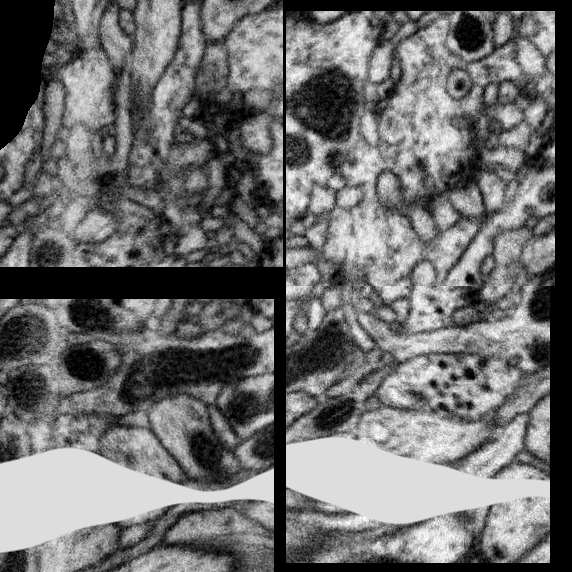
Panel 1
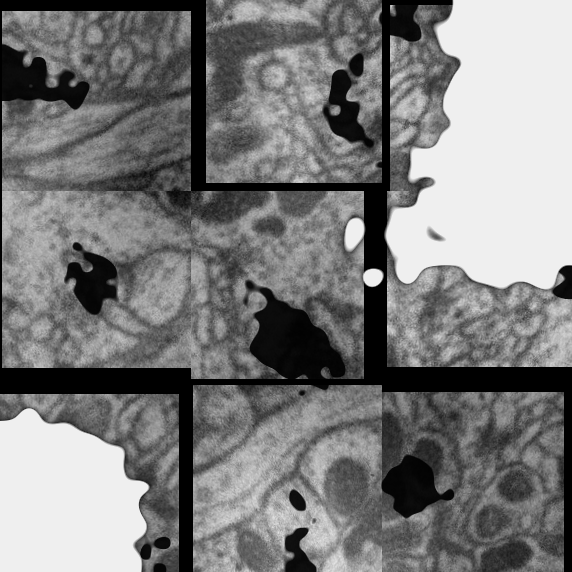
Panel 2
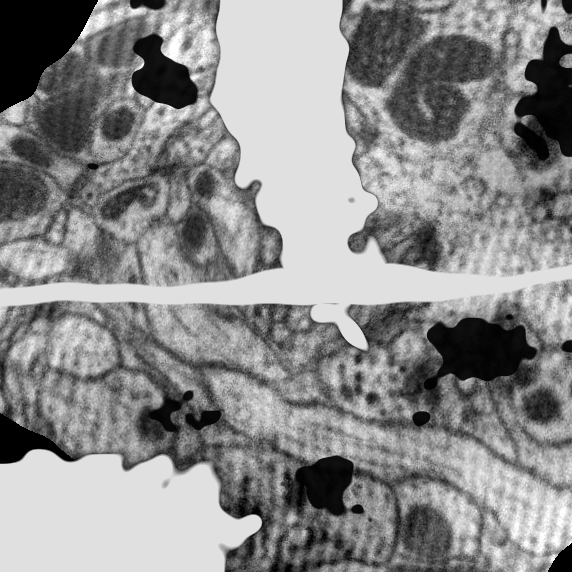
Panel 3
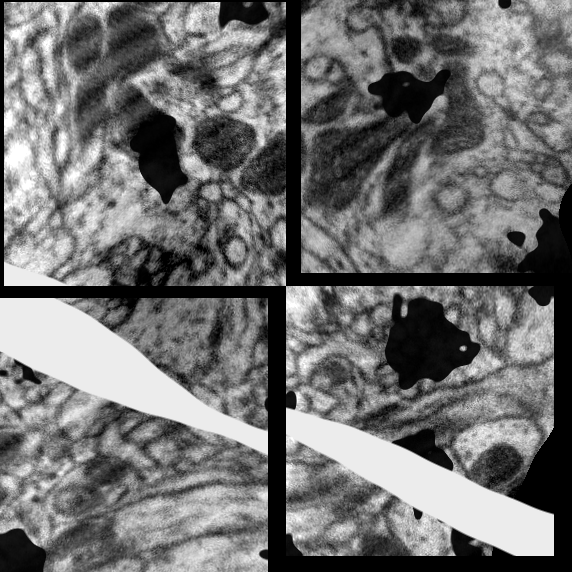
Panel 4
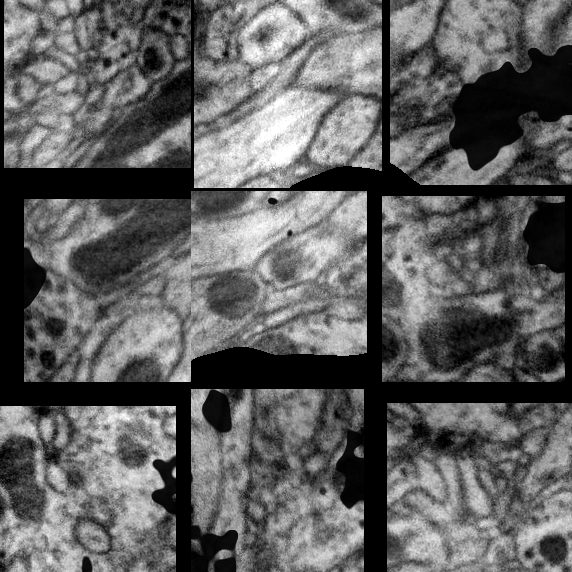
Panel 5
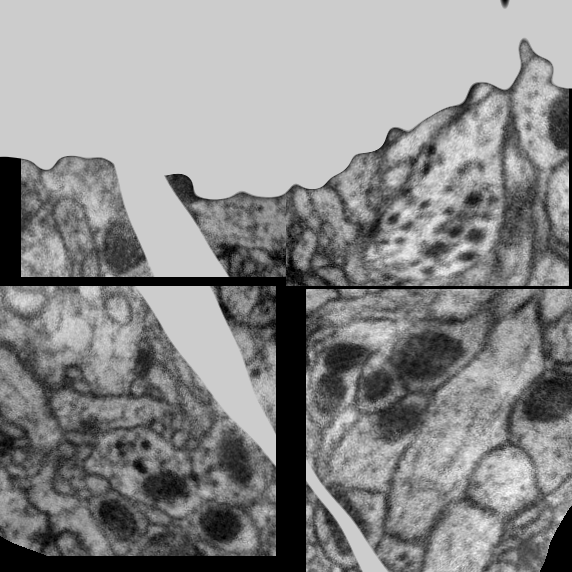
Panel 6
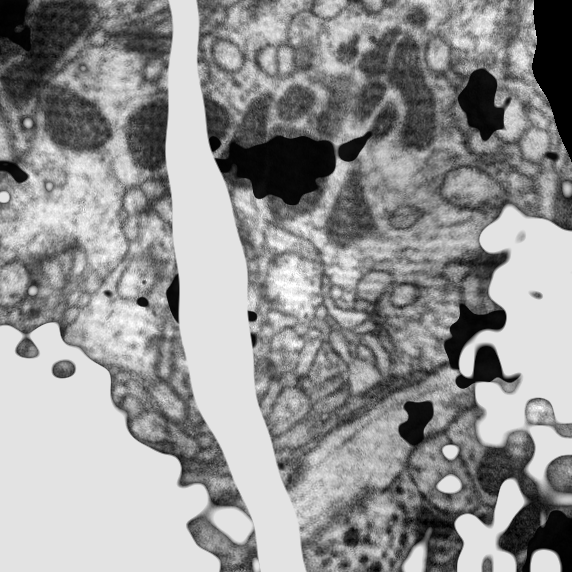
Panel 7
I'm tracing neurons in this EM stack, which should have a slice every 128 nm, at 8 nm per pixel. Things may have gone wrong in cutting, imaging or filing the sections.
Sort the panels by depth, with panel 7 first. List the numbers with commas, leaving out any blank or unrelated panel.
7, 4, 2, 3, 6, 5, 1

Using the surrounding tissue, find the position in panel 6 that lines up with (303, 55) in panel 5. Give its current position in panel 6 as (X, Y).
(395, 501)

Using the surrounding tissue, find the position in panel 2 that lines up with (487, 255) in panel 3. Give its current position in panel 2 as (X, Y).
(27, 256)

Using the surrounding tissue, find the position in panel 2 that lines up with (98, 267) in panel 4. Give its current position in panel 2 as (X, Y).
(469, 291)

